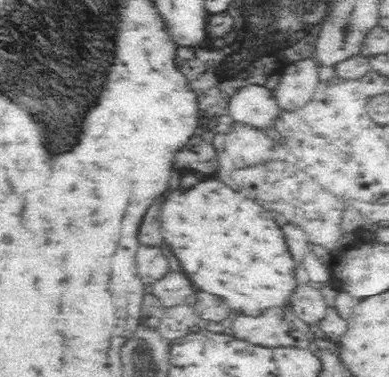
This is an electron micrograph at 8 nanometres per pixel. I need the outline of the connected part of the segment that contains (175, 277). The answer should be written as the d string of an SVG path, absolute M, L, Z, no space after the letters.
M168 273L166 278L153 282L148 291L155 296L165 308L185 306L193 300L193 285L187 277L175 273Z

